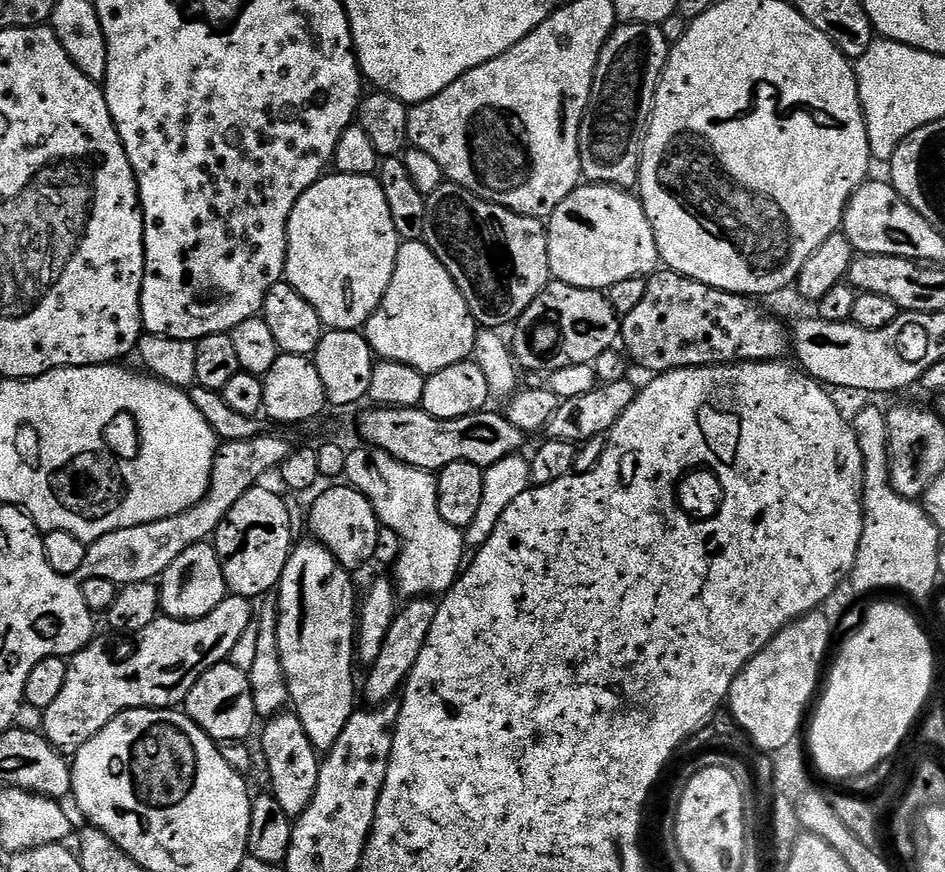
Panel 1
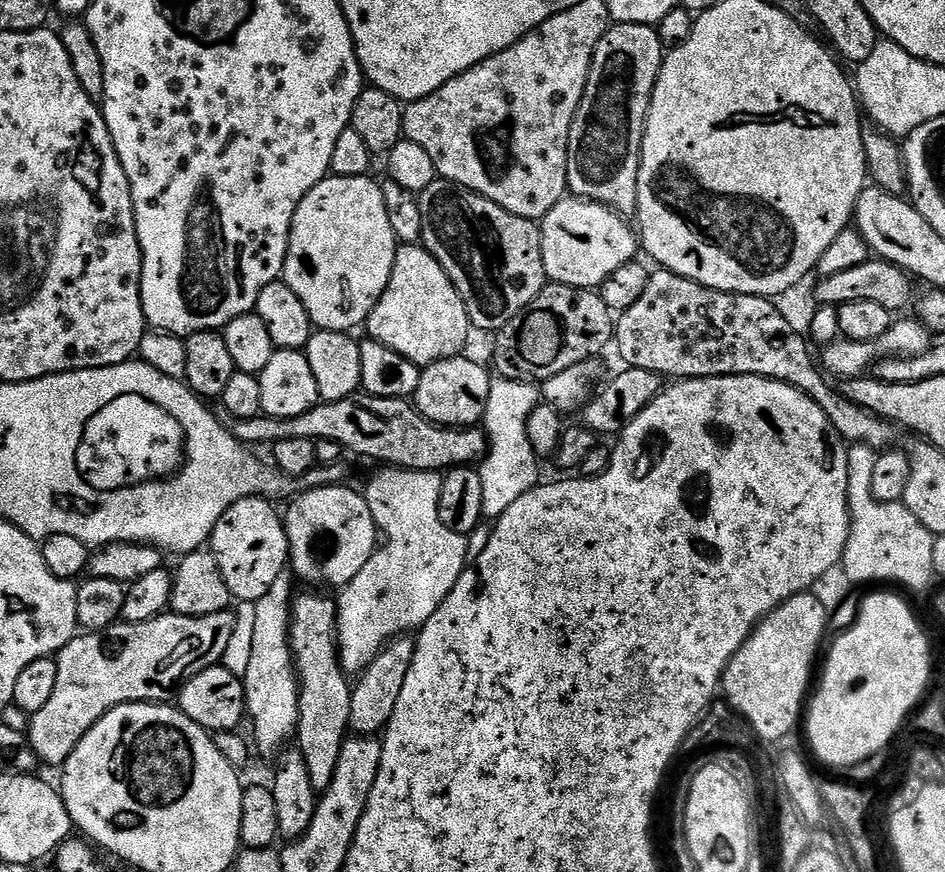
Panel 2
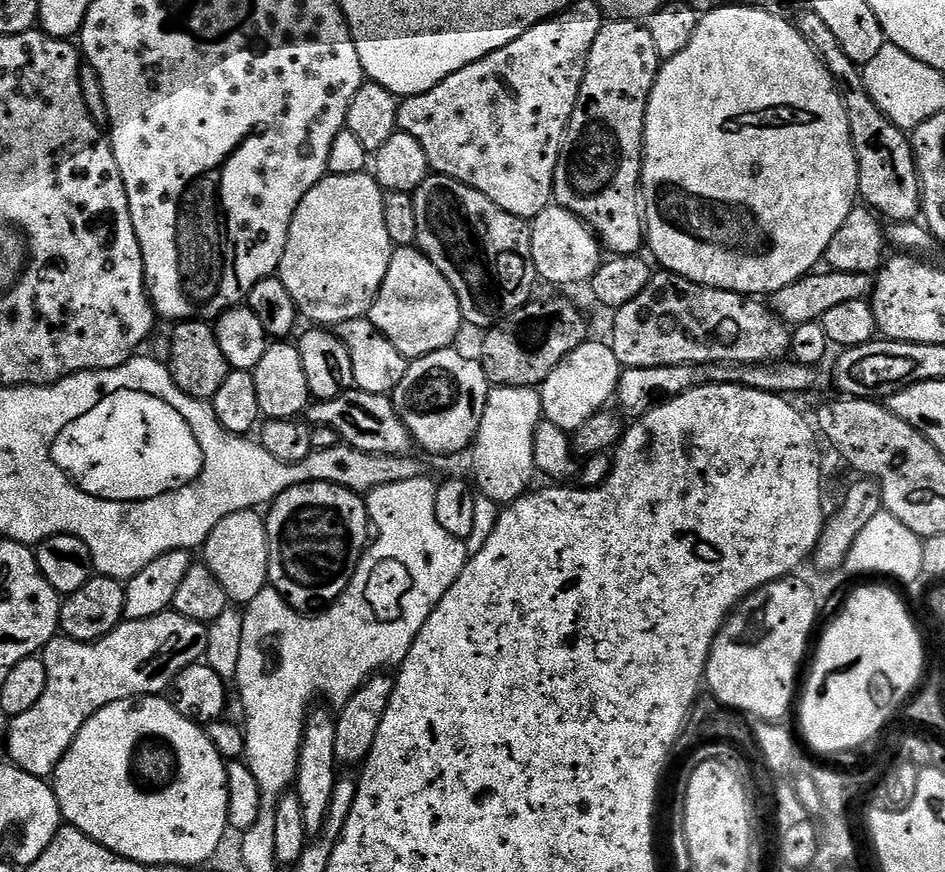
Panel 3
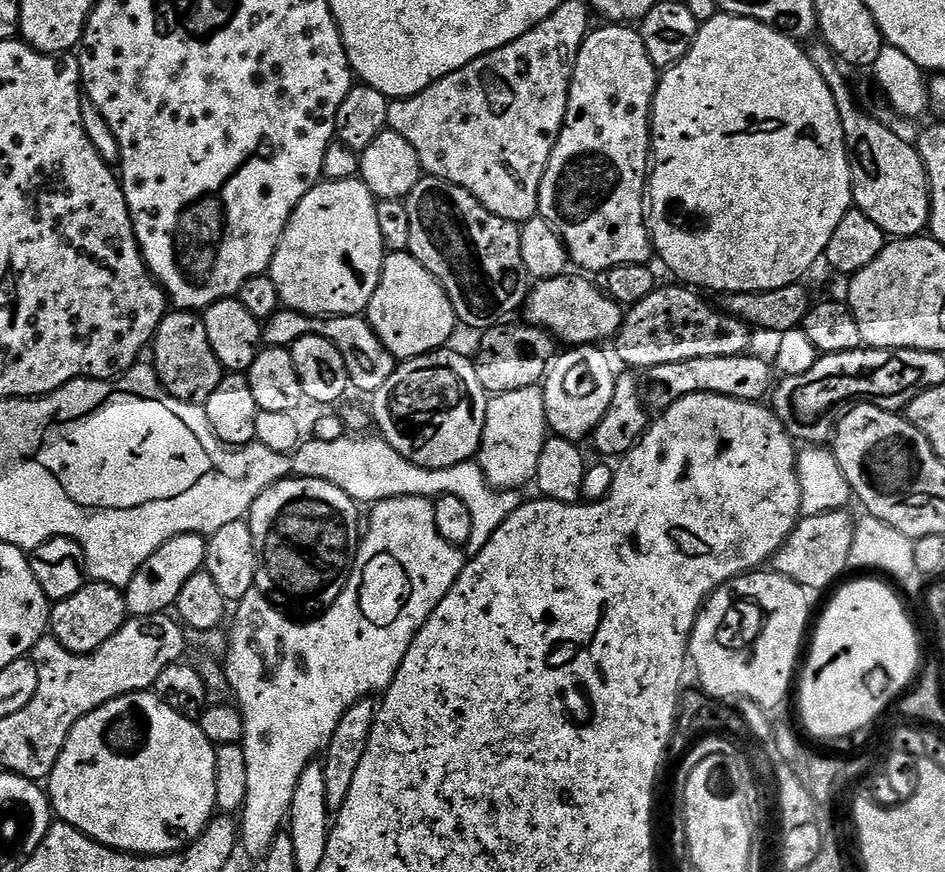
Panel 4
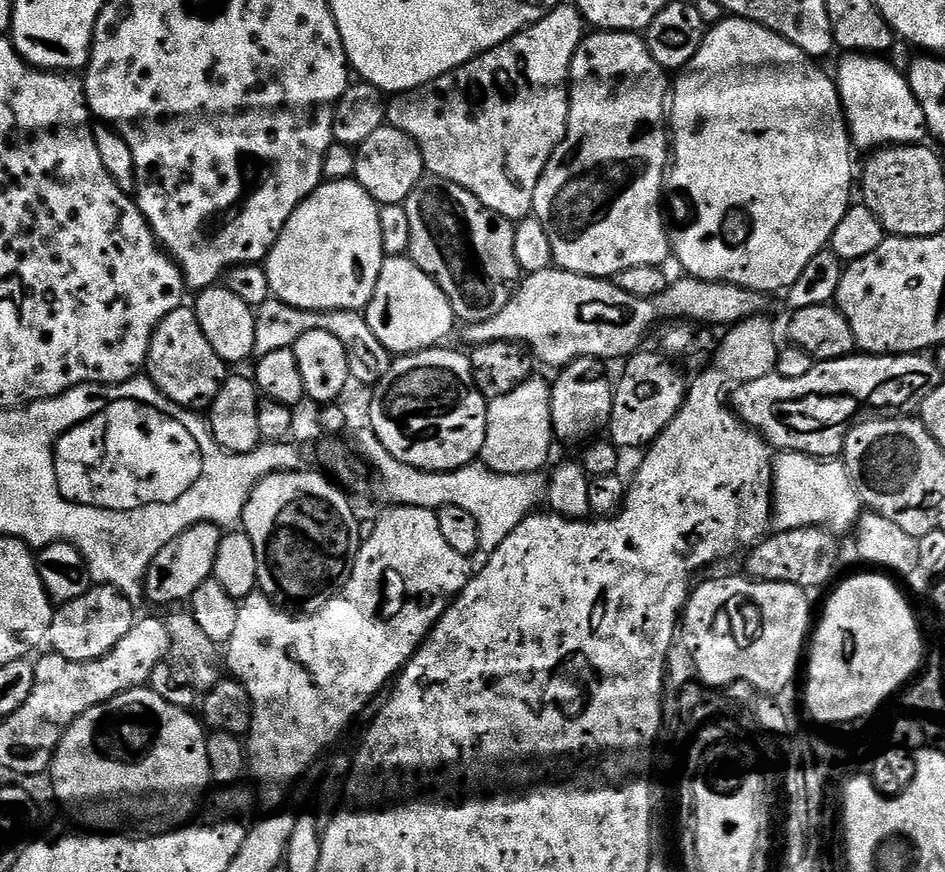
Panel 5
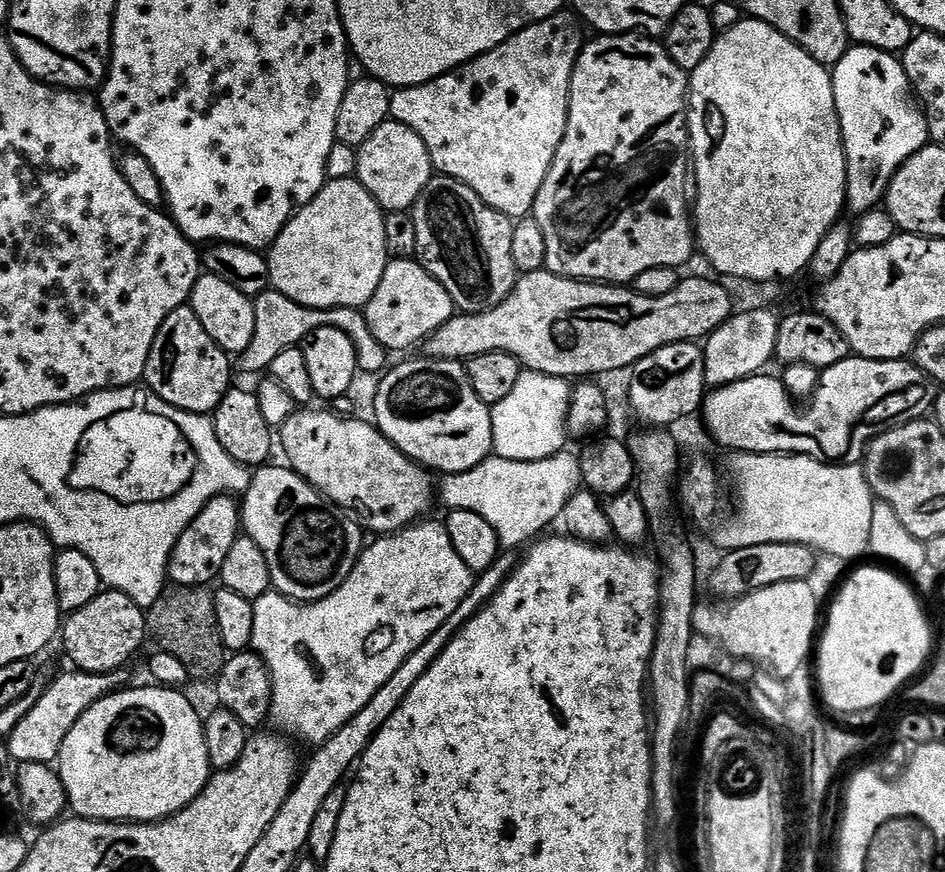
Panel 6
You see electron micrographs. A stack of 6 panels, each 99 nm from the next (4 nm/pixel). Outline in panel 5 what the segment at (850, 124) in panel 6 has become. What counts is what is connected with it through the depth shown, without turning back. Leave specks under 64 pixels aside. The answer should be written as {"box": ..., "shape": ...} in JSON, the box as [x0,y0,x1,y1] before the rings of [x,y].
{"box":[834,54,929,150],"shape":[[[876,54],[844,55],[848,56],[841,58],[834,79],[853,145],[879,150],[898,144],[924,144],[929,139],[926,114],[922,114],[922,106],[910,90],[907,75],[887,59],[879,60]]]}

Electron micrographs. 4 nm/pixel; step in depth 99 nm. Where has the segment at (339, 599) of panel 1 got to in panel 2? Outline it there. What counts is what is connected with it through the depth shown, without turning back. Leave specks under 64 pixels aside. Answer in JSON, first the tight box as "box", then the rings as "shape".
{"box":[288,590,352,794],"shape":[[[308,590],[305,596],[297,595],[293,599],[288,642],[300,681],[300,717],[294,740],[302,758],[306,758],[306,770],[310,770],[314,790],[323,794],[334,778],[338,754],[342,754],[344,741],[350,732],[352,684],[340,666],[340,649],[336,643],[337,601],[316,592],[319,591]]]}

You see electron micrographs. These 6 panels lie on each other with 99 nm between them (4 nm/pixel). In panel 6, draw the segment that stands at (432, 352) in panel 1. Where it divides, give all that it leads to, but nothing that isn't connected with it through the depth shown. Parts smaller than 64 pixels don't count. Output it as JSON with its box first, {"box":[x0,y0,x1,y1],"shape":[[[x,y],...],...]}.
{"box":[363,258,454,350],"shape":[[[396,258],[385,263],[374,294],[363,309],[370,334],[385,350],[412,348],[454,315],[450,294],[424,267],[412,258]]]}

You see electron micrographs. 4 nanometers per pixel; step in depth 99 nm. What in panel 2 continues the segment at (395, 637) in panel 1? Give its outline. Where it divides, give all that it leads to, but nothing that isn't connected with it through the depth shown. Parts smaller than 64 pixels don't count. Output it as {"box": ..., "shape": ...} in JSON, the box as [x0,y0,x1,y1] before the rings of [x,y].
{"box":[349,635,416,735],"shape":[[[411,635],[396,637],[365,666],[359,673],[358,679],[352,684],[350,698],[349,729],[355,735],[379,735],[394,714],[394,707],[398,706],[398,694],[402,694],[402,682],[406,682],[406,674],[410,670],[410,662],[414,662],[416,641]]]}

